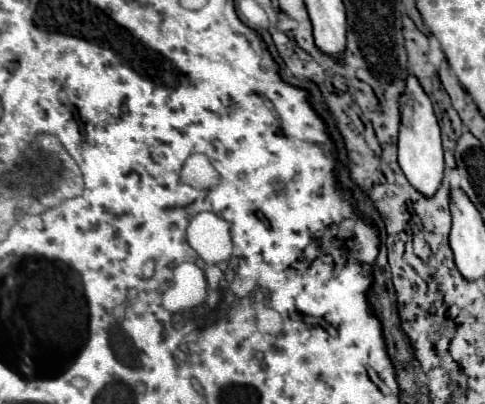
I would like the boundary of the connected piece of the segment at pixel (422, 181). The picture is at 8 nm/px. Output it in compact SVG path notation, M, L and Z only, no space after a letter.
M407 75L405 91L399 97L401 111L401 127L399 127L399 165L409 179L409 183L423 195L431 197L443 179L443 149L441 149L441 133L437 125L437 117L433 113L431 99L419 85L415 75Z

